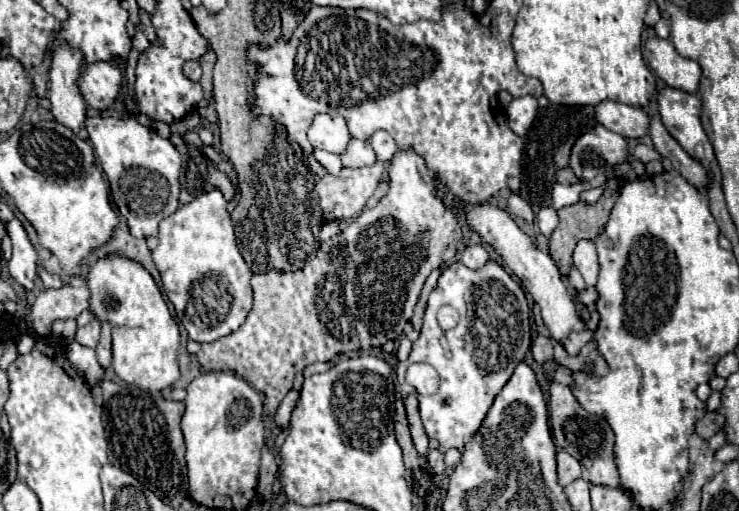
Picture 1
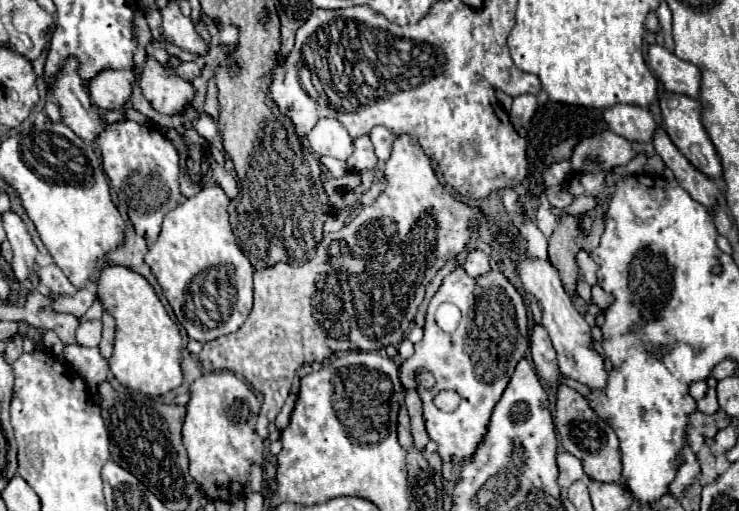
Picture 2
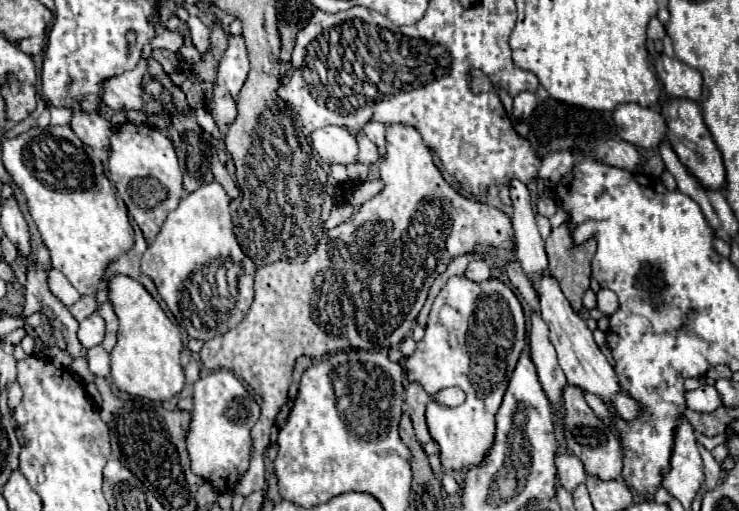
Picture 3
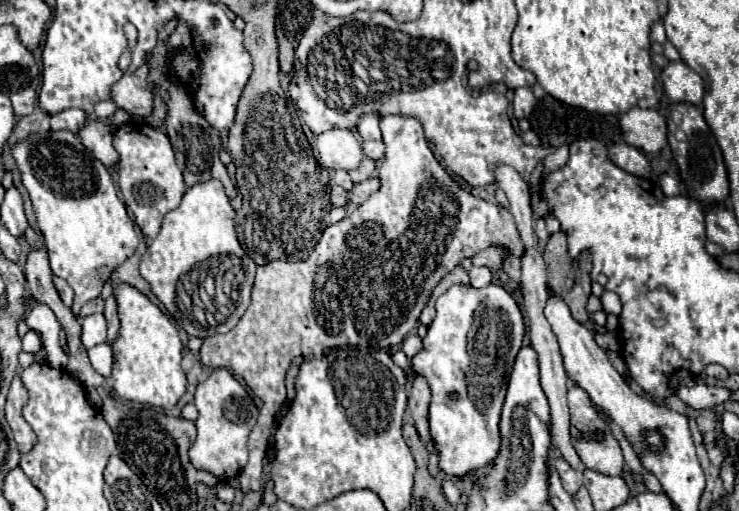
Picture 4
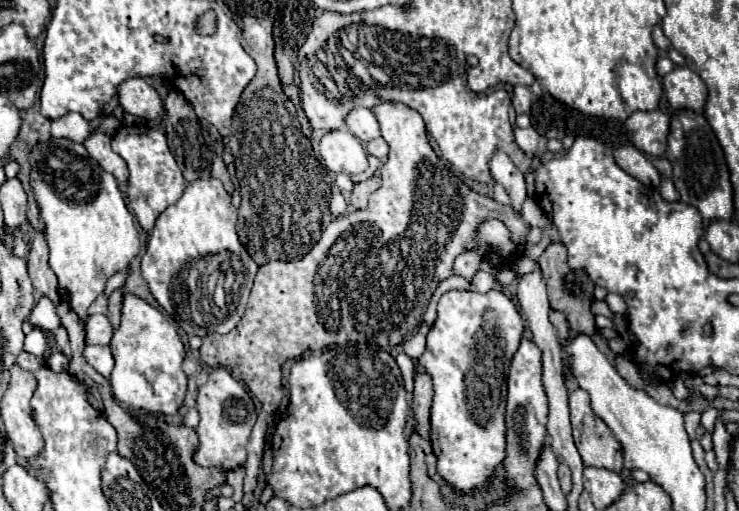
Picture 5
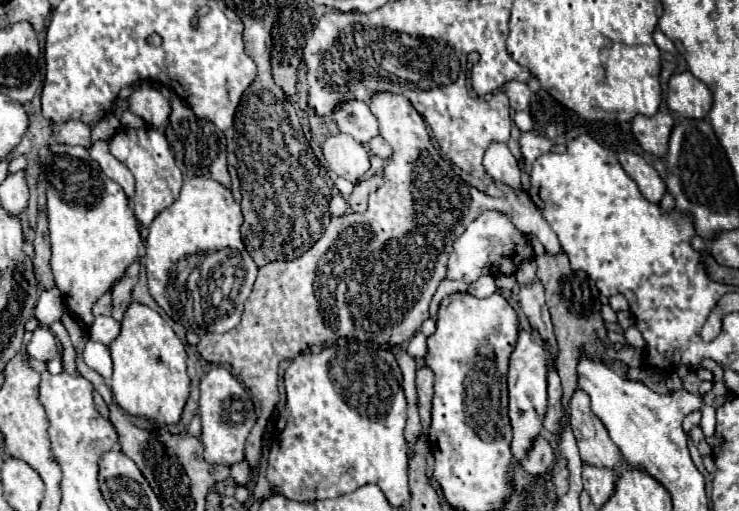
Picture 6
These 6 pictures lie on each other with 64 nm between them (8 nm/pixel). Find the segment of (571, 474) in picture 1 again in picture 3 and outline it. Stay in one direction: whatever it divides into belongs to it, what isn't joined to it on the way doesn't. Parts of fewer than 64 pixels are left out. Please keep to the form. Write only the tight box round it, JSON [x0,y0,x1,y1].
[556,452,586,492]

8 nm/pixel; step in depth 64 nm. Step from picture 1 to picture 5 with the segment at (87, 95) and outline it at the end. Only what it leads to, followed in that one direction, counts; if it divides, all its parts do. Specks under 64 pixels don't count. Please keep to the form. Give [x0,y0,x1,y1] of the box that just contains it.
[118,76,164,120]

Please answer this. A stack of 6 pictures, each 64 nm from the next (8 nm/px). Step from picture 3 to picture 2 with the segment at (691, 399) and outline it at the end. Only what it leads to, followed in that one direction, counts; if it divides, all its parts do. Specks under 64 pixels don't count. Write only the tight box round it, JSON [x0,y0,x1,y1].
[698,388,720,414]

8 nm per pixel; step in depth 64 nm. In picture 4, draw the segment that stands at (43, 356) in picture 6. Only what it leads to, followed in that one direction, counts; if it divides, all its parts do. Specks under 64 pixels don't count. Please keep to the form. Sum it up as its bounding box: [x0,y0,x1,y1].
[22,330,42,354]

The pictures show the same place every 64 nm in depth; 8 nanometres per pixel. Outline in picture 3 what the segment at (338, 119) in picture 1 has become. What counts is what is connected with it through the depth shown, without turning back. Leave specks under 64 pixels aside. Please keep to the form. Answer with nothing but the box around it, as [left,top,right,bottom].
[310,126,356,164]

